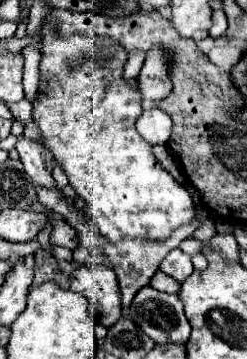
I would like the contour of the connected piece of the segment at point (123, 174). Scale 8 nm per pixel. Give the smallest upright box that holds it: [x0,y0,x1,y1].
[33,29,195,243]

